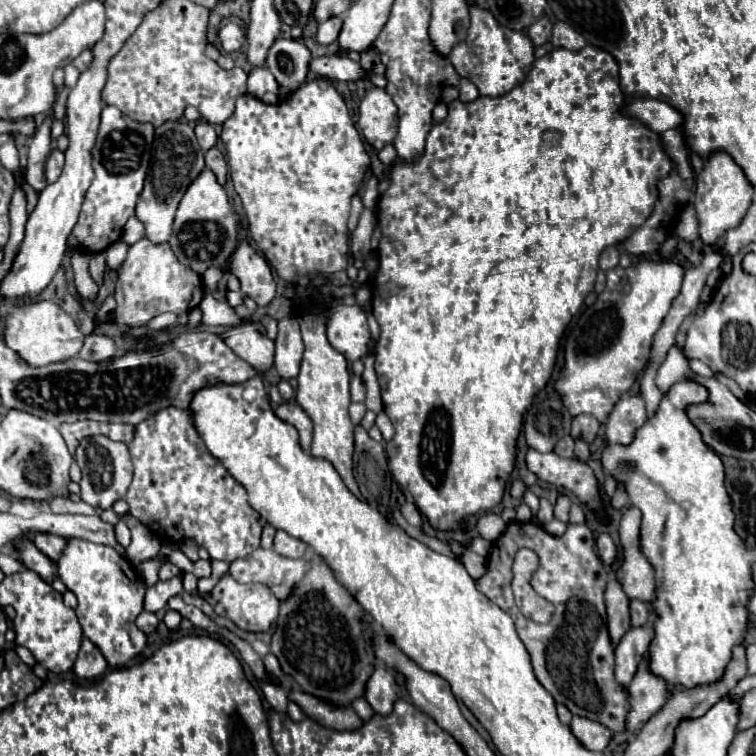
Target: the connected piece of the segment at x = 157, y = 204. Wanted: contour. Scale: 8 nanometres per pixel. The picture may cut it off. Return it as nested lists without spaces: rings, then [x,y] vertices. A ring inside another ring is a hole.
[[[168,121],[156,129],[154,159],[150,175],[144,183],[140,199],[136,203],[136,217],[146,227],[146,239],[152,243],[166,243],[172,233],[174,213],[188,185],[204,171],[204,153],[196,141],[194,125],[188,121]]]

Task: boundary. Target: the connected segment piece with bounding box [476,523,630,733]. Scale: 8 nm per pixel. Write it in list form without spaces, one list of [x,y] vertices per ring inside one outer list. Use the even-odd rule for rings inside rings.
[[[510,523],[506,533],[492,543],[488,571],[476,581],[476,585],[492,603],[514,619],[516,631],[532,657],[536,679],[554,697],[554,701],[566,705],[572,715],[594,719],[606,725],[610,731],[620,733],[626,729],[630,703],[626,689],[614,679],[614,645],[608,635],[604,605],[608,573],[594,547],[594,535],[586,525],[568,523],[566,533],[562,537],[554,537],[534,523]],[[522,547],[534,549],[540,559],[530,585],[540,597],[548,599],[556,607],[556,613],[548,625],[528,621],[514,603],[510,589],[512,561],[516,551]]]

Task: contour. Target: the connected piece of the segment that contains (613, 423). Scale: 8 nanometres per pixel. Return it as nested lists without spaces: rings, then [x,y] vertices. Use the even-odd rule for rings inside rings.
[[[624,395],[618,405],[614,405],[608,423],[606,423],[606,439],[608,443],[630,445],[634,441],[636,431],[648,421],[646,405],[638,395]]]

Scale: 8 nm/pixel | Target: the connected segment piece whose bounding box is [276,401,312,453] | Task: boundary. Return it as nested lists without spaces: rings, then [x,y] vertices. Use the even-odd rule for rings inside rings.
[[[282,403],[278,409],[276,409],[276,417],[294,425],[298,435],[300,435],[300,447],[310,453],[310,443],[312,443],[312,421],[310,417],[304,413],[304,409],[296,403]]]

